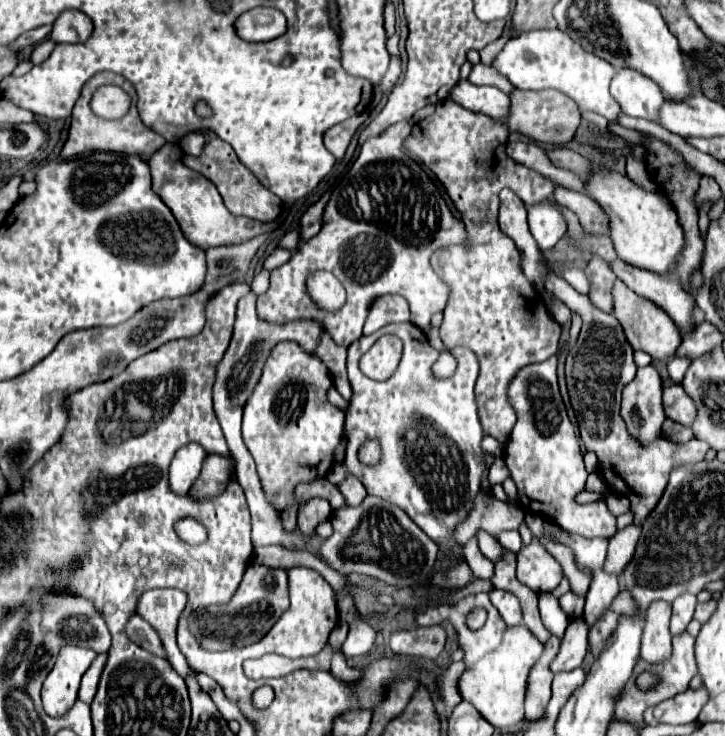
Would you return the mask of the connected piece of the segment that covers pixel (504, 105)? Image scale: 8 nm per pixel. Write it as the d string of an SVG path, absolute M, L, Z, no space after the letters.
M459 82L451 98L475 112L499 112L499 118L509 114L509 96L495 86L475 86L471 82Z

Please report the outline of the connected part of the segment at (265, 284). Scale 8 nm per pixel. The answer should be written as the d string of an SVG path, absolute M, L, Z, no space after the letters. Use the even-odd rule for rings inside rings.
M259 272L259 274L253 278L253 282L251 282L251 292L259 296L259 294L263 294L267 288L269 288L269 272Z

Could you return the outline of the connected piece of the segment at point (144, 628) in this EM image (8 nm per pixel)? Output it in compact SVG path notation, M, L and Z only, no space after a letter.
M131 616L125 626L125 632L127 636L129 636L135 644L139 644L141 648L149 650L149 652L155 654L155 656L161 656L161 658L165 656L157 632L155 632L141 616Z

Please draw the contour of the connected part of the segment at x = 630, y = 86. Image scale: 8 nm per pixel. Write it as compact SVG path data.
M619 68L615 72L615 76L611 80L611 94L621 104L621 112L635 116L635 118L647 118L653 122L657 122L657 112L665 100L661 88L653 80L649 80L645 74L637 72L633 68Z

